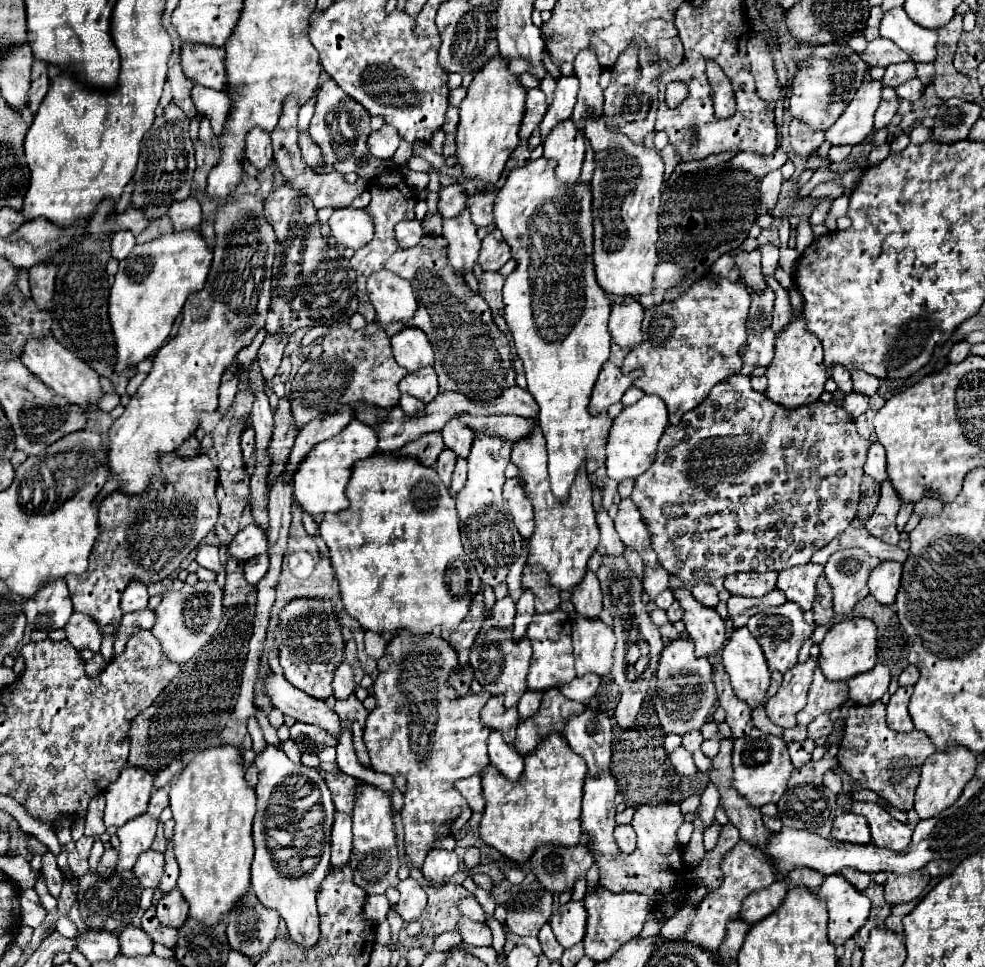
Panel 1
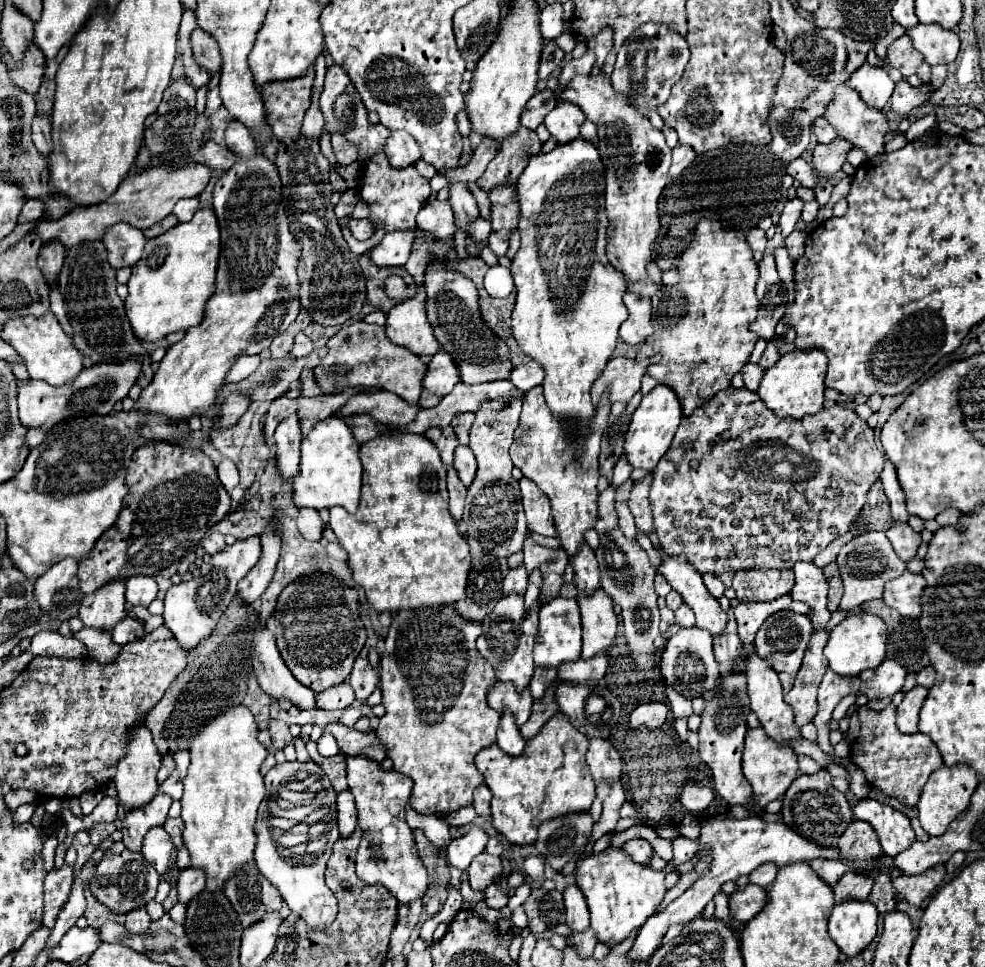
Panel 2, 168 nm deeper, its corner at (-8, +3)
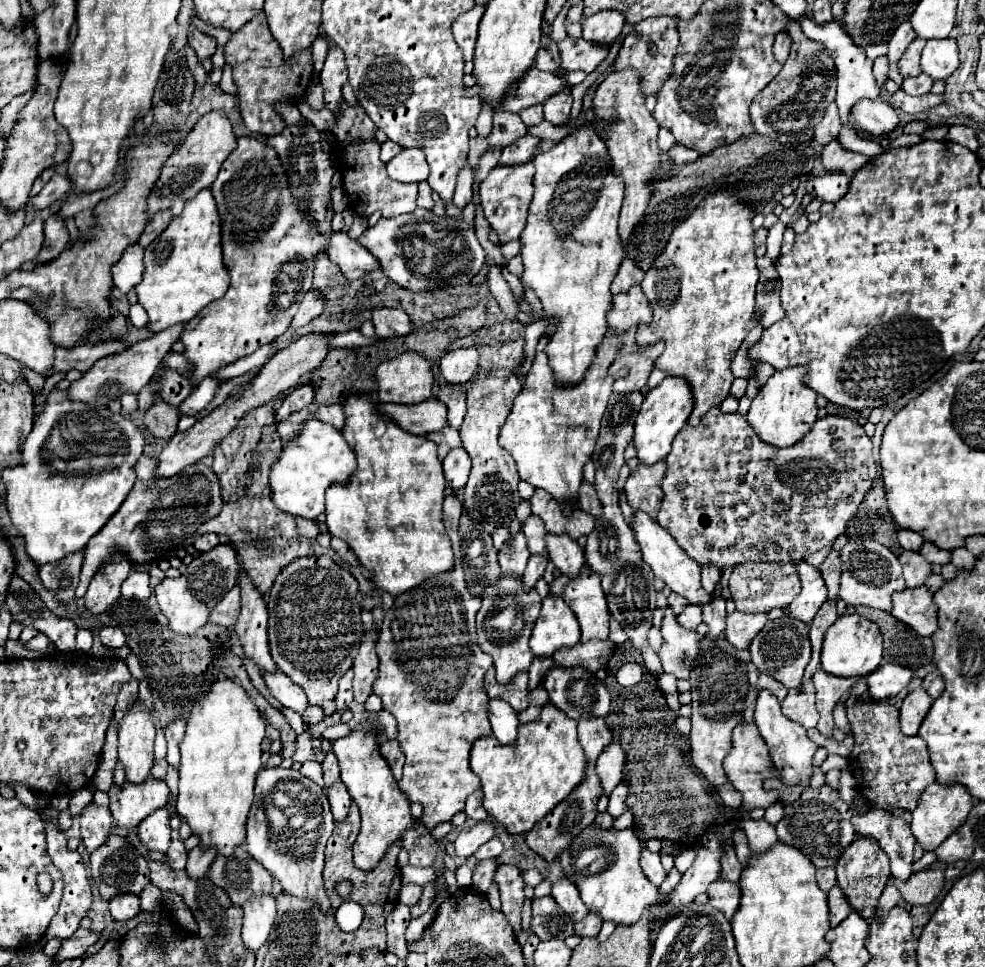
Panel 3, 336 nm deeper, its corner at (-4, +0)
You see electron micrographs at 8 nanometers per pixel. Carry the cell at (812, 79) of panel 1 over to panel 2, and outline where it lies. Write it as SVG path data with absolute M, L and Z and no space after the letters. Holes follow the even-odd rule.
M843 83L841 87L837 87L835 91L835 97L833 101L829 103L827 111L825 111L825 117L829 119L829 123L835 127L835 131L839 133L839 137L845 137L847 141L851 141L855 147L863 149L867 153L867 157L873 157L873 155L881 155L885 149L885 135L889 131L889 125L887 125L887 115L879 109L871 109L869 105L865 105L861 101L861 97L857 95L857 91L849 91L847 83Z

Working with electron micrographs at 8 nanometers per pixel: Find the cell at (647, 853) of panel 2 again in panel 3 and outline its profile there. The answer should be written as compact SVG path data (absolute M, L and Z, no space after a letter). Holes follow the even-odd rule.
M643 846L643 850L641 850L641 868L643 868L645 876L647 876L655 886L659 886L659 884L665 880L665 876L667 876L665 870L663 870L663 866L661 866L659 854L647 850L647 846Z

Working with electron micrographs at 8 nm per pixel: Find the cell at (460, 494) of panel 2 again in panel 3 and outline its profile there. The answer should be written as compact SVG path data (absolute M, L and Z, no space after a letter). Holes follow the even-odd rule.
M447 490L443 502L443 524L453 542L453 572L435 576L415 590L397 596L395 604L385 614L379 640L375 644L379 656L379 676L373 684L373 692L383 700L383 708L395 716L397 740L401 744L401 750L405 752L405 766L399 788L409 796L411 802L423 804L421 822L427 828L433 828L439 822L449 822L453 814L465 808L467 796L479 788L479 778L469 768L469 750L475 740L493 734L487 712L489 696L483 690L483 676L493 666L493 660L485 652L481 652L477 644L475 614L481 608L481 600L469 594L461 566L461 538L457 534L461 508L461 498Z

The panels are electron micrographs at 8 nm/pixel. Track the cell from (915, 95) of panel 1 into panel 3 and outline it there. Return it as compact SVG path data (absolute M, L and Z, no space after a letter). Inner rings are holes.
M909 20L901 22L901 26L893 32L893 36L891 36L891 40L889 40L889 52L887 52L889 62L891 62L889 78L895 80L897 84L903 84L903 76L901 76L899 70L897 70L897 60L899 60L901 54L905 52L905 46L909 46L913 40L915 40L915 32L913 32Z

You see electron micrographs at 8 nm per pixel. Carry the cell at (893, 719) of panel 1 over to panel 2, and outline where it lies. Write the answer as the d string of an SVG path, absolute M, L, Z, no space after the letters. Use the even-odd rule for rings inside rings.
M919 685L905 693L905 699L897 707L897 727L903 733L915 733L917 731L919 709L921 709L927 693L929 693L929 689L927 687L919 687Z

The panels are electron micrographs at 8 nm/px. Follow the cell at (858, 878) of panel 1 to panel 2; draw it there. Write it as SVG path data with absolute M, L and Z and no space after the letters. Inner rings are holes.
M847 871L839 883L833 887L833 895L835 895L835 903L843 903L849 899L855 901L865 901L867 895L873 889L873 879L865 873L853 873Z

